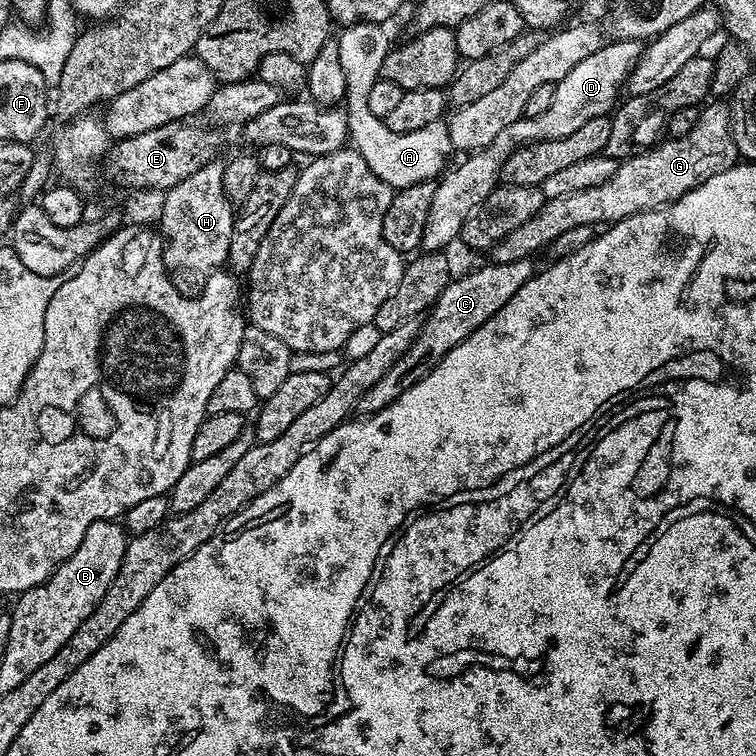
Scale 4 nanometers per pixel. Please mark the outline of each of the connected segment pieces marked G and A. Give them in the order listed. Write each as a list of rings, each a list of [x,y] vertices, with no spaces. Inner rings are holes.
[[[705,103],[700,108],[700,117],[698,122],[694,122],[694,130],[690,130],[690,134],[665,139],[650,151],[630,157],[606,182],[545,200],[542,210],[538,210],[530,222],[492,245],[491,263],[505,264],[535,257],[535,252],[543,248],[545,251],[559,236],[566,234],[566,230],[574,230],[574,226],[607,226],[639,212],[662,208],[694,190],[694,186],[706,182],[706,178],[714,178],[714,174],[730,170],[738,162],[732,137],[732,113],[727,103],[712,103],[716,104]]]
[[[349,24],[341,27],[339,31],[340,36],[335,37],[335,42],[339,46],[339,57],[342,58],[342,71],[346,74],[346,94],[342,101],[342,109],[348,119],[348,140],[351,147],[355,148],[358,154],[362,154],[362,158],[366,158],[366,166],[370,166],[370,170],[374,170],[374,174],[378,174],[378,178],[382,178],[382,182],[386,182],[394,190],[414,186],[418,182],[427,180],[435,181],[449,167],[448,155],[453,155],[454,152],[447,123],[443,119],[438,119],[430,122],[430,126],[426,126],[422,130],[395,132],[390,130],[390,126],[384,124],[381,117],[370,114],[370,102],[368,101],[370,86],[374,86],[374,82],[378,79],[378,73],[388,53],[390,41],[388,41],[387,34],[384,33],[385,29],[379,24]]]

